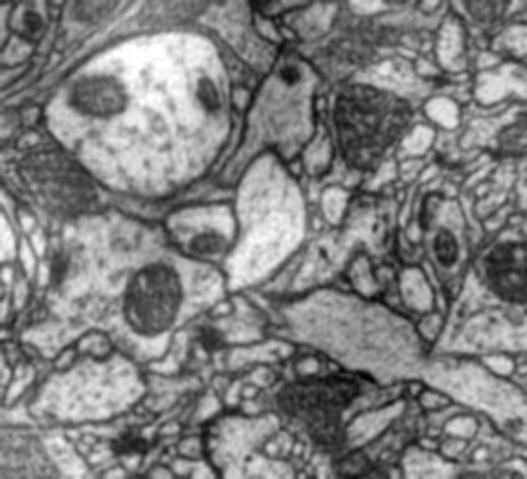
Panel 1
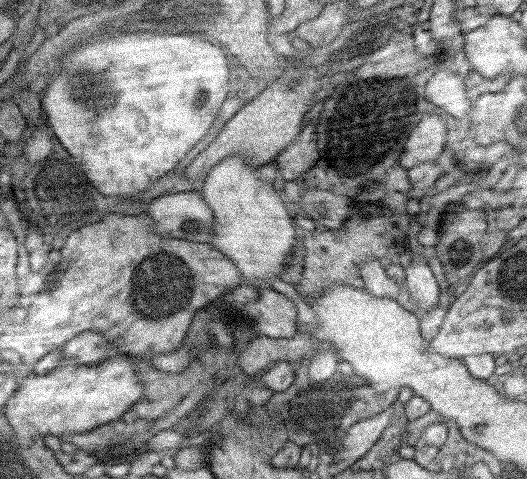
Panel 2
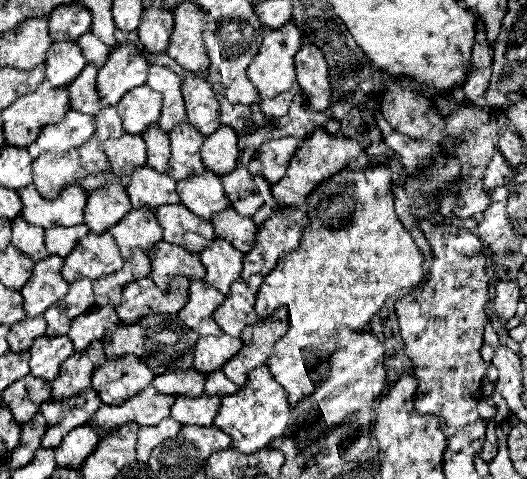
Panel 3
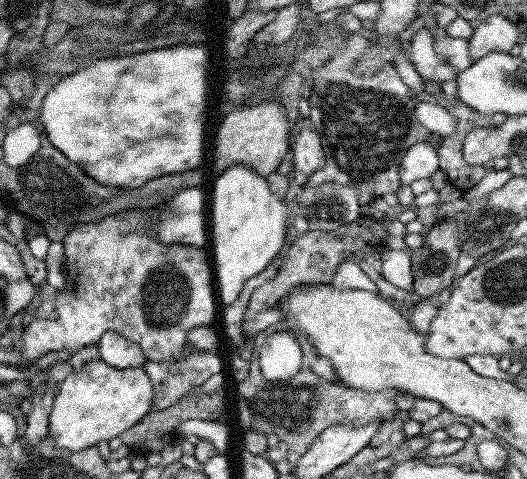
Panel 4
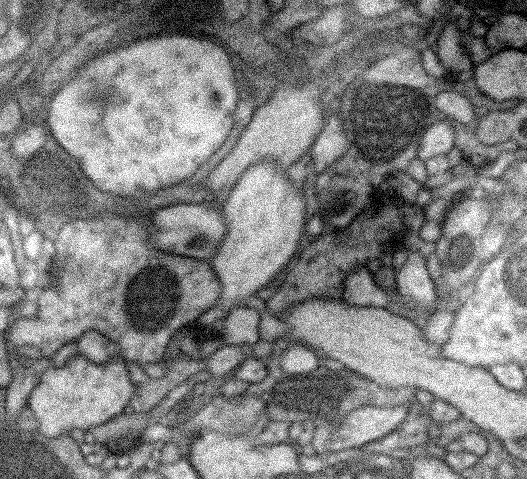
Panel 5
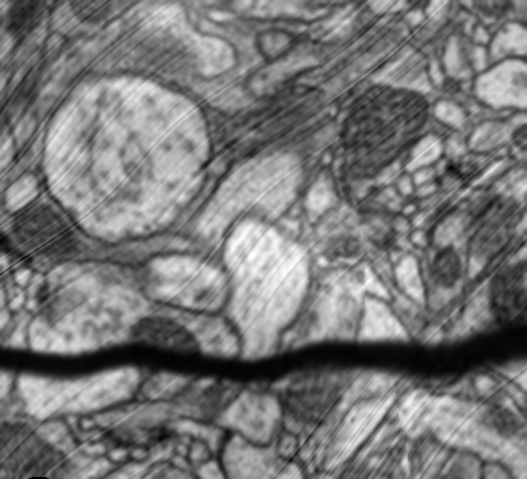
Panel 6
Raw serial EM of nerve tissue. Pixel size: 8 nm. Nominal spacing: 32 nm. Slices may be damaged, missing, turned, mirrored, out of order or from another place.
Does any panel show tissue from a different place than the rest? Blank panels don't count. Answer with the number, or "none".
3

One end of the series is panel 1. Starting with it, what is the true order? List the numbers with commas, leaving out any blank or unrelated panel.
1, 2, 5, 6, 4

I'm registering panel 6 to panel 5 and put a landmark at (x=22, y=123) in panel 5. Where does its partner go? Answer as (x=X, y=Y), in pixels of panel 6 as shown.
(x=16, y=170)

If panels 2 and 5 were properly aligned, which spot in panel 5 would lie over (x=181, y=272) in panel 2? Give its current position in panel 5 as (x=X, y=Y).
(x=172, y=292)

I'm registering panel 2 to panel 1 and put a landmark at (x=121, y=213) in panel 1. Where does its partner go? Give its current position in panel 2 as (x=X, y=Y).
(x=116, y=215)

